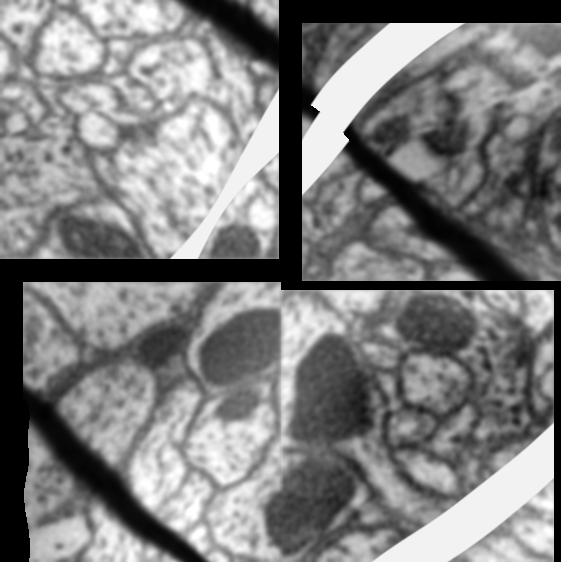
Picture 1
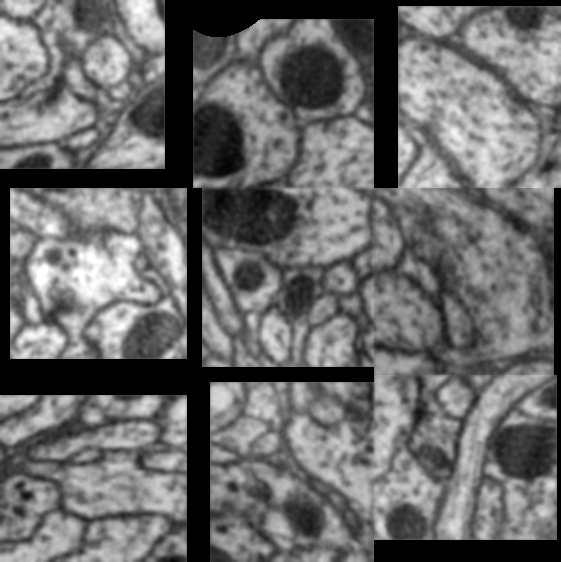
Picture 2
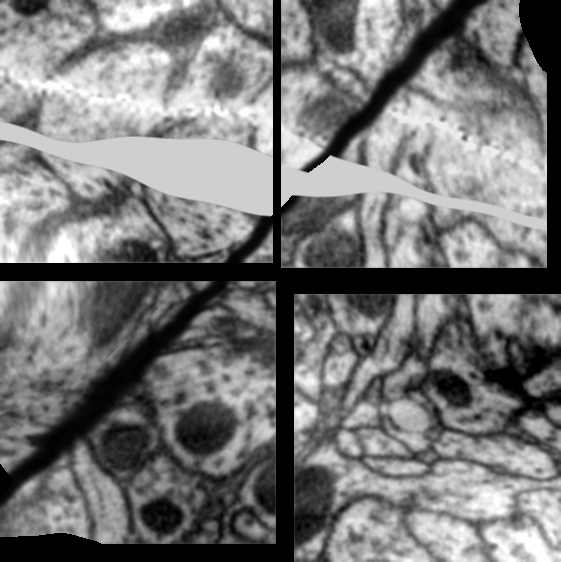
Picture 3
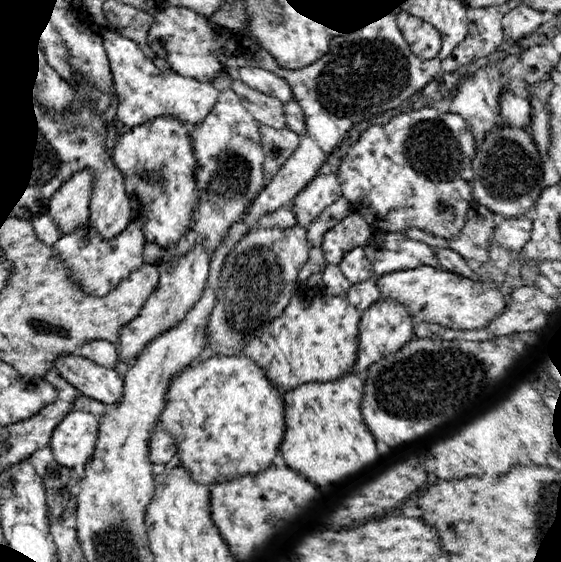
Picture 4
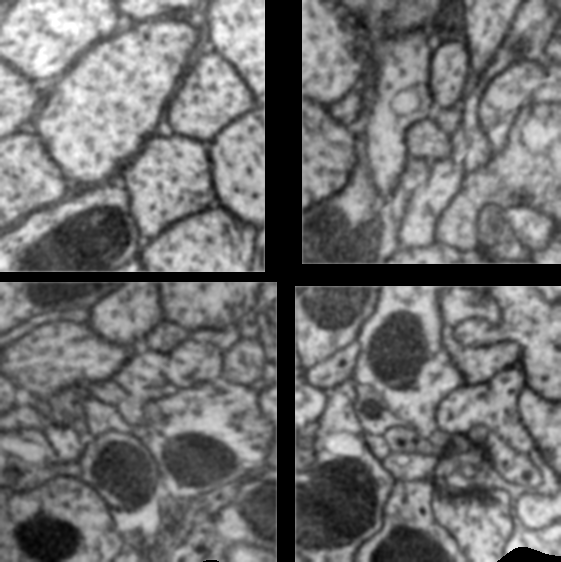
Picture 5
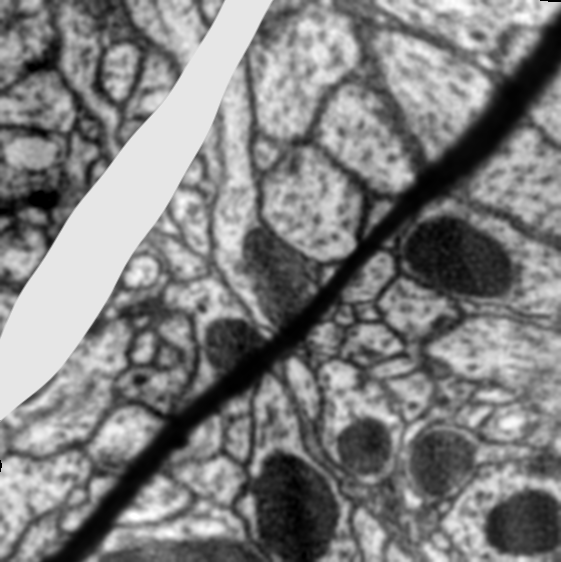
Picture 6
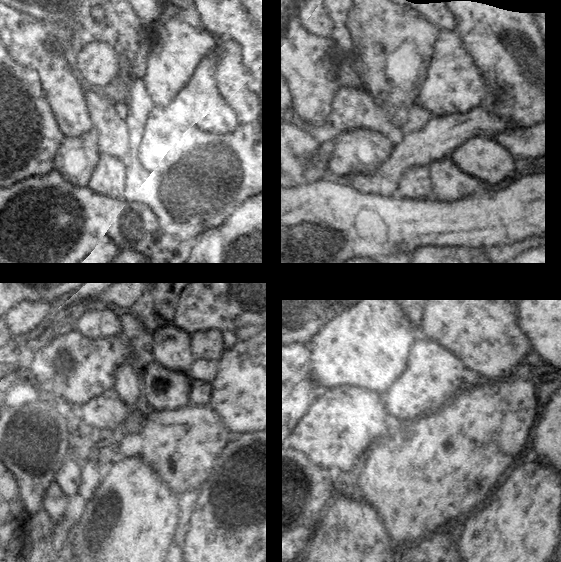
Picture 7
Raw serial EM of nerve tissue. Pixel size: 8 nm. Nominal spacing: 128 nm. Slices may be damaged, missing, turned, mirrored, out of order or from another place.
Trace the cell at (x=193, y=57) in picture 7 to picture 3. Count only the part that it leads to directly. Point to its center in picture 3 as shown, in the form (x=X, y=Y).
(x=505, y=451)

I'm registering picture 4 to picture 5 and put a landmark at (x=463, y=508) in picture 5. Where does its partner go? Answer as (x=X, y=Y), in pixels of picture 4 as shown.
(x=205, y=1)

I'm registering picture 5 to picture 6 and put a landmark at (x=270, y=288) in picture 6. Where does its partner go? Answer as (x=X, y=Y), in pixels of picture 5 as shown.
(x=352, y=241)

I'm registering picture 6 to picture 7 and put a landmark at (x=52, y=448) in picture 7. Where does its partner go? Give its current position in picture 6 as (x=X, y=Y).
(x=448, y=440)

